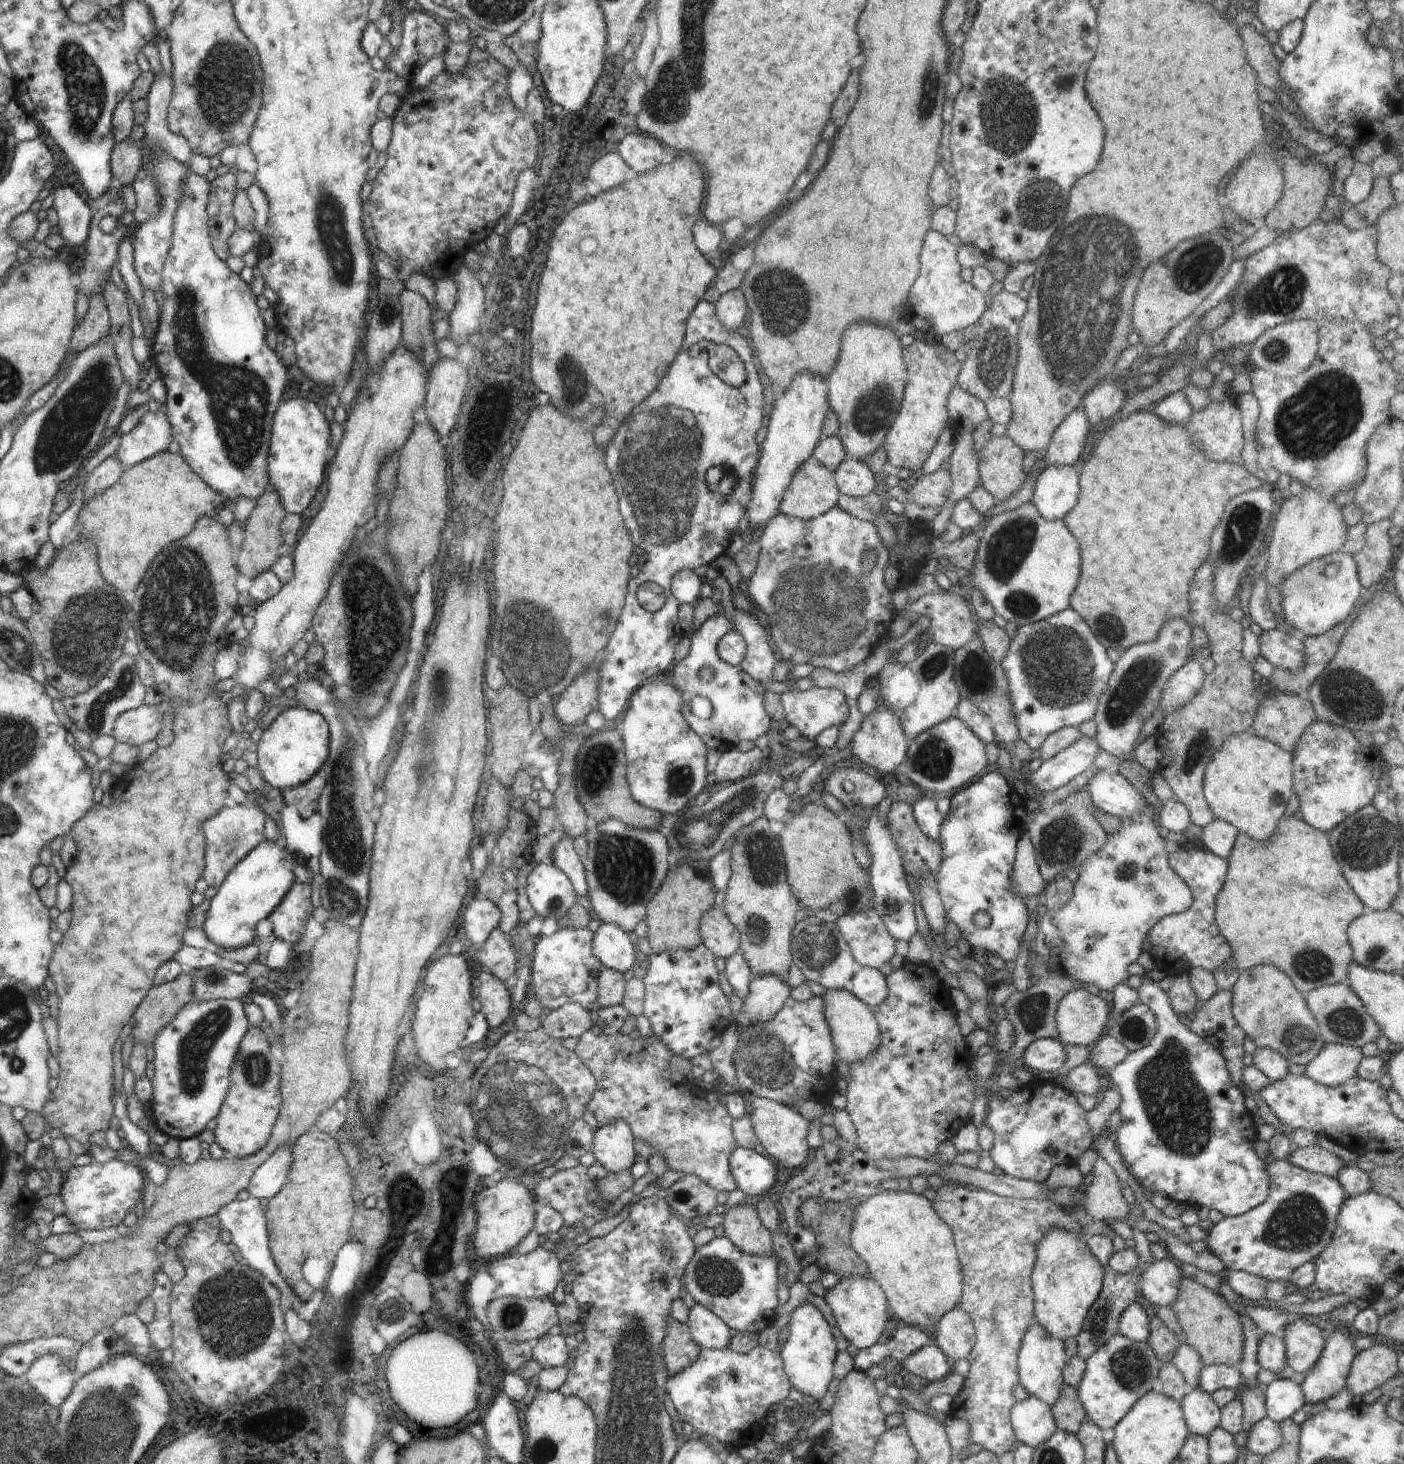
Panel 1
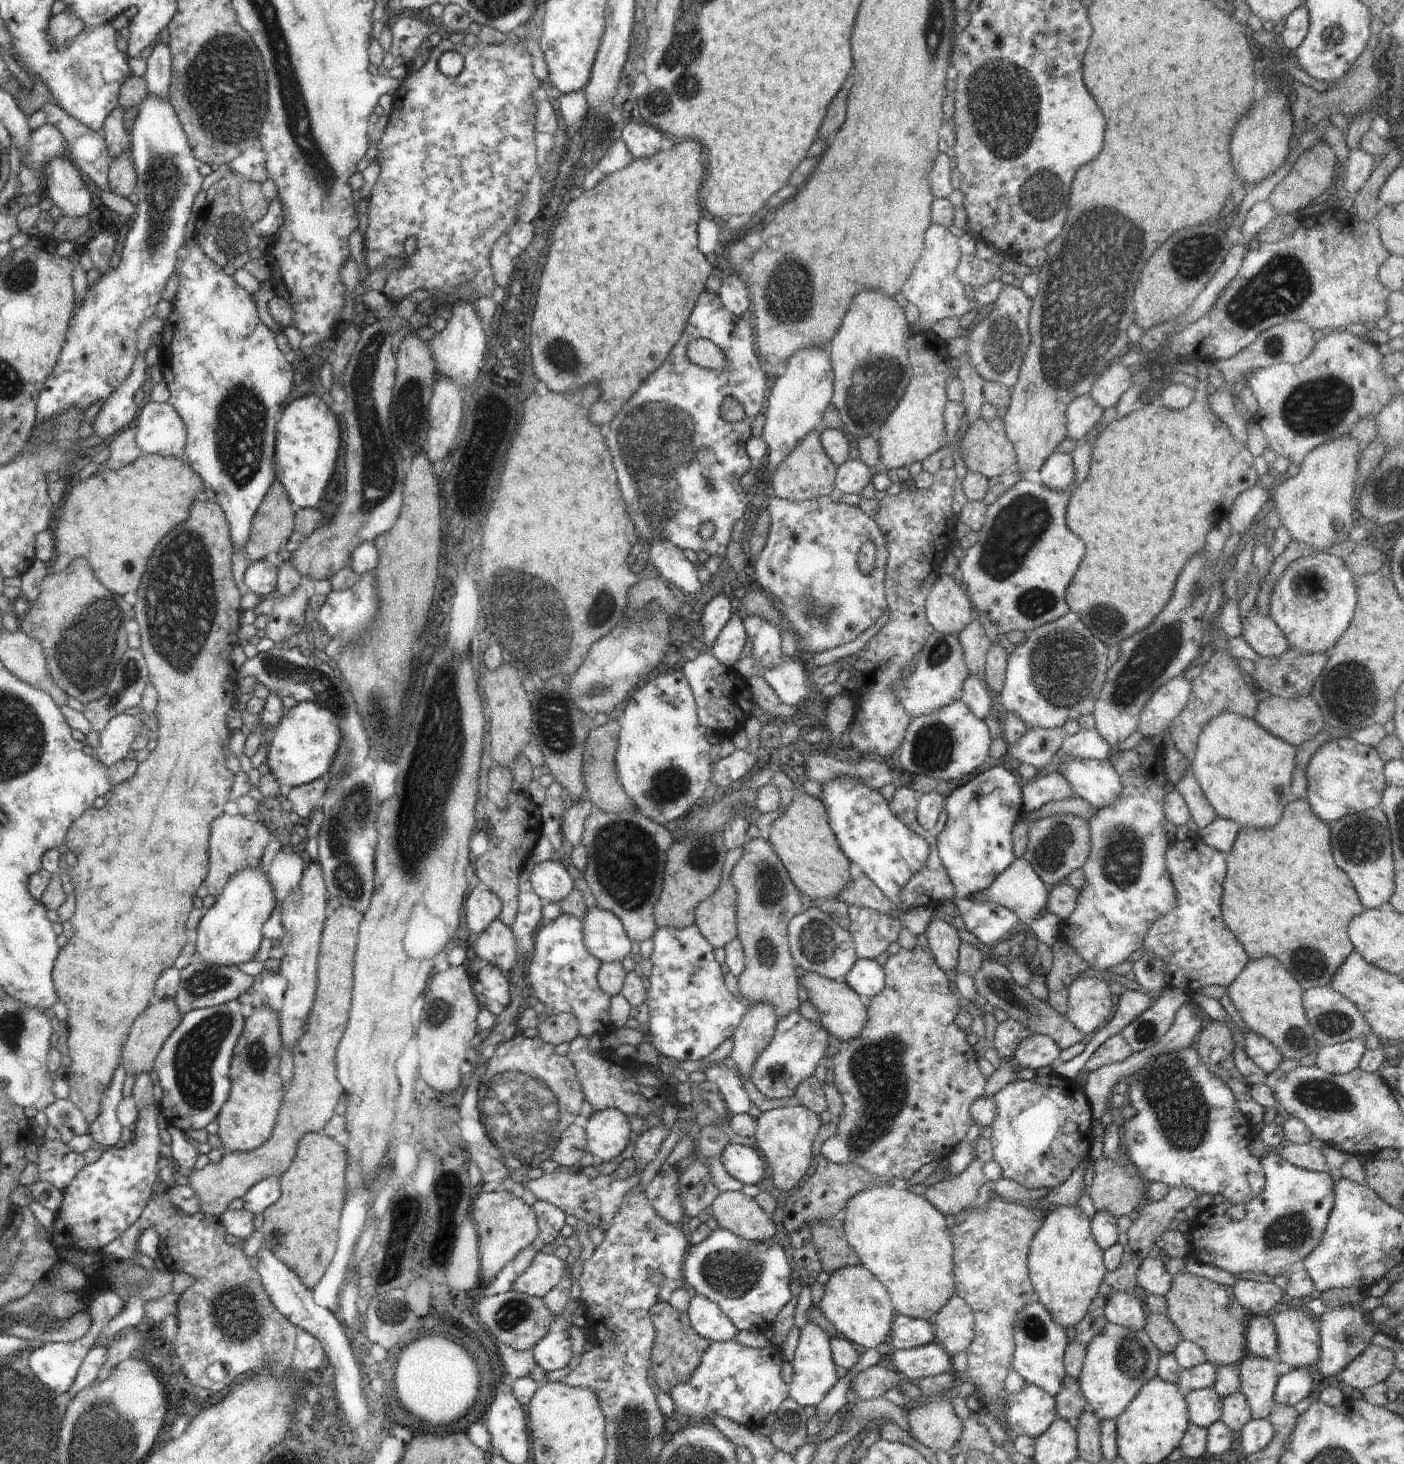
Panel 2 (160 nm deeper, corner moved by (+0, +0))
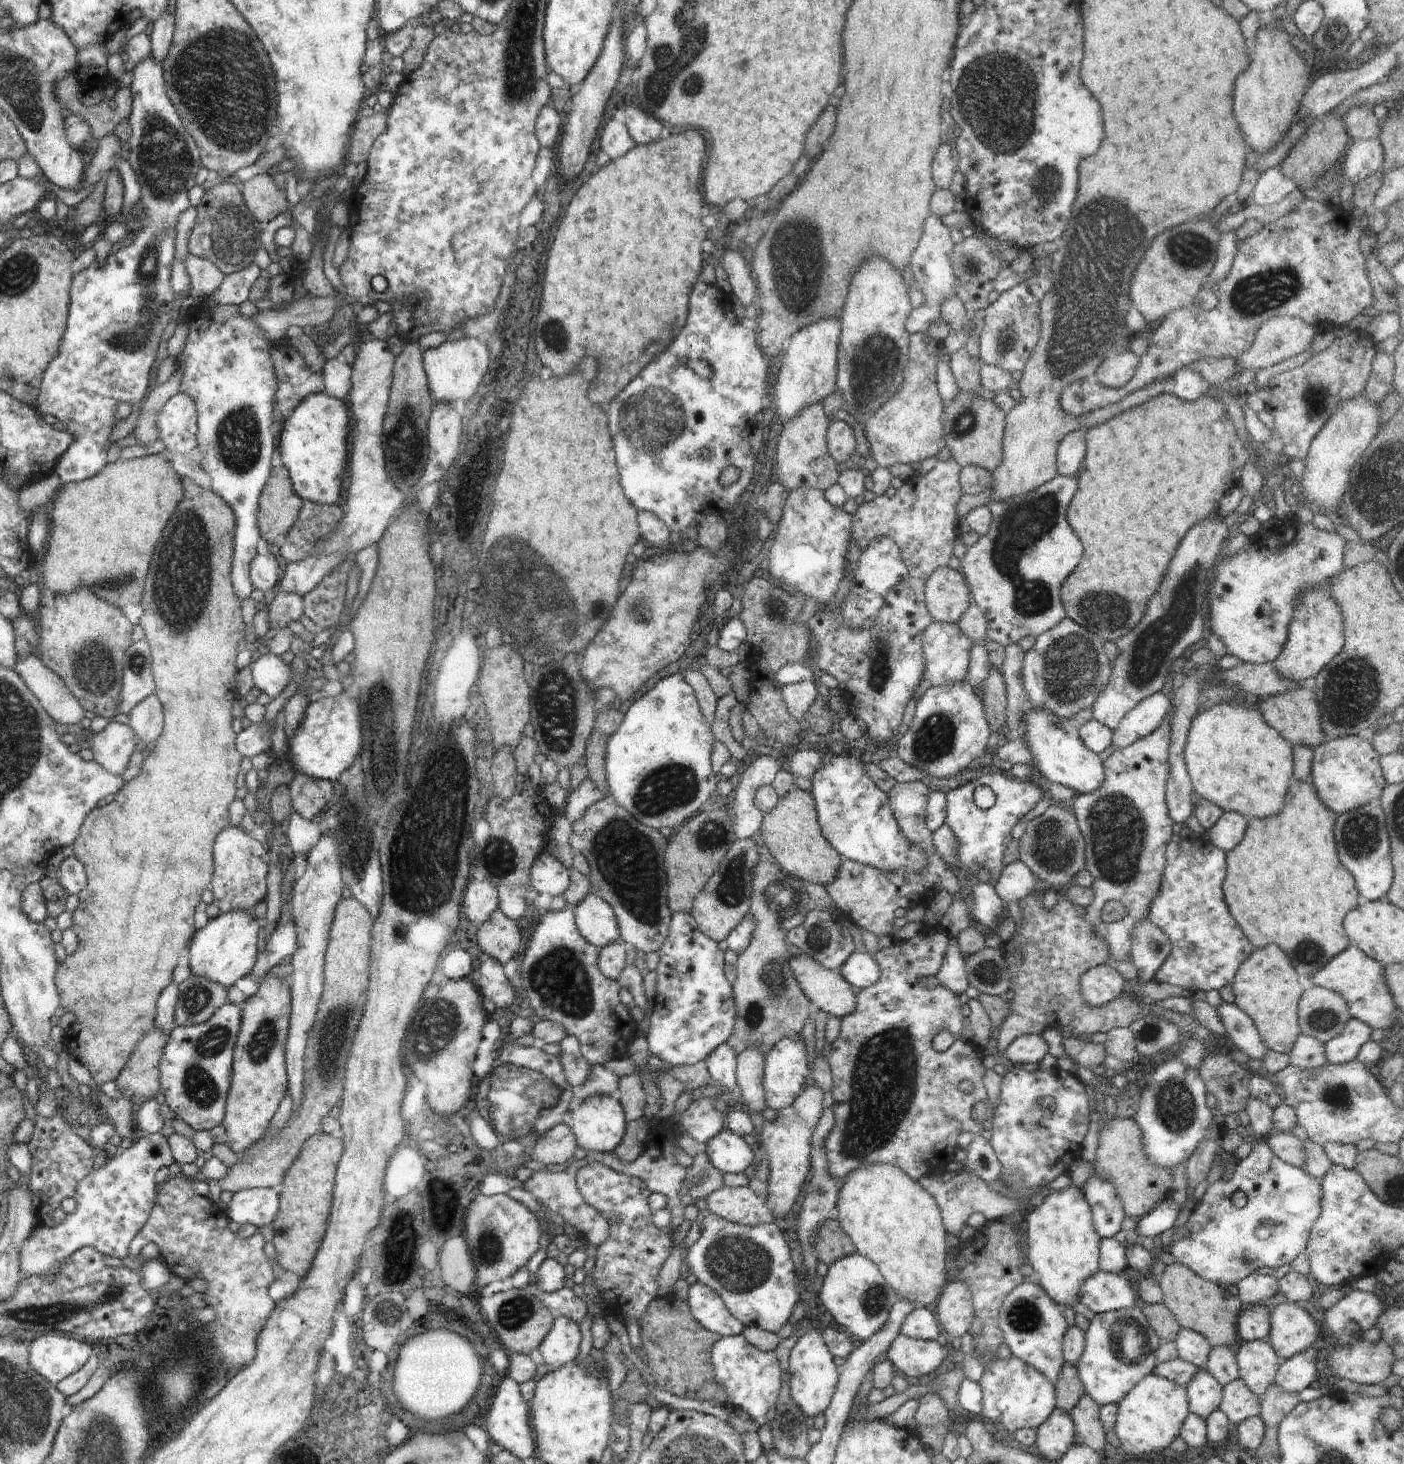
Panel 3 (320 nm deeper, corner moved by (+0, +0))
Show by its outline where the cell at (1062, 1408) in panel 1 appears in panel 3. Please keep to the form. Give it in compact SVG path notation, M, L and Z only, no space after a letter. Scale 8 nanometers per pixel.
M1070 1363L1063 1364L1054 1385L1057 1407L1066 1412L1072 1410L1080 1398L1086 1394L1077 1368Z

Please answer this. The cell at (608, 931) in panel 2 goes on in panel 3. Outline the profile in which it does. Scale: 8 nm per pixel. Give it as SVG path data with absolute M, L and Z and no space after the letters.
M588 893L572 907L580 934L599 950L614 941L622 941L613 908L598 895Z

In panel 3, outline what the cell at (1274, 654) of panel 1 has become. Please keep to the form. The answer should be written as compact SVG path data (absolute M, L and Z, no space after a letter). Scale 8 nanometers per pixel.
M1292 515L1285 520L1277 520L1276 526L1261 529L1238 553L1224 551L1215 564L1215 575L1208 589L1207 625L1218 635L1226 647L1227 654L1239 658L1241 662L1253 665L1272 663L1287 641L1287 630L1293 619L1295 608L1301 597L1332 582L1334 574L1345 568L1343 552L1346 544L1338 533L1321 530L1313 523L1301 523Z

